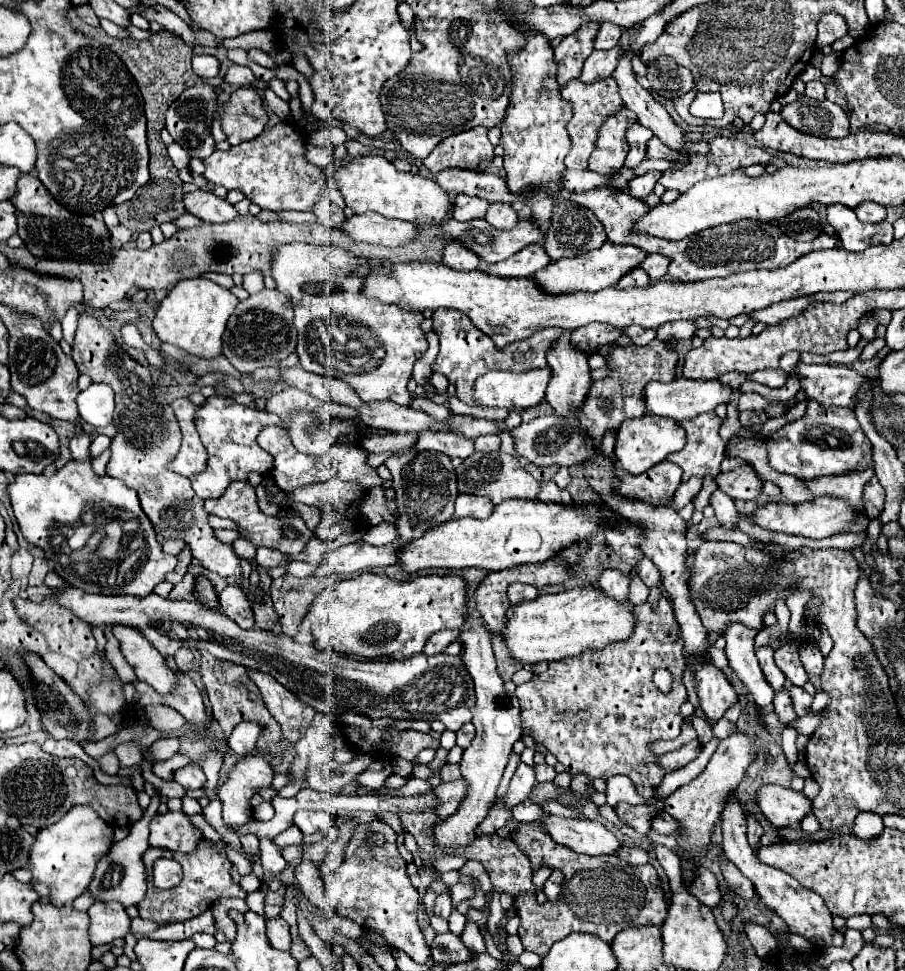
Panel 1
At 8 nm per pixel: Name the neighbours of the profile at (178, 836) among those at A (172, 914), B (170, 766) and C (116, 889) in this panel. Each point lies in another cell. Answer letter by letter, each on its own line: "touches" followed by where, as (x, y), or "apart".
A: touches (191, 852)
B: apart
C: touches (148, 829)

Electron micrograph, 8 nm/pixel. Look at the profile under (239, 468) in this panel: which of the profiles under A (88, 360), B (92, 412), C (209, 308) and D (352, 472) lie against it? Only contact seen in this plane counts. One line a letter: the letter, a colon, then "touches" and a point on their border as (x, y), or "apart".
A: touches (194, 491)
B: apart
C: apart
D: touches (265, 449)

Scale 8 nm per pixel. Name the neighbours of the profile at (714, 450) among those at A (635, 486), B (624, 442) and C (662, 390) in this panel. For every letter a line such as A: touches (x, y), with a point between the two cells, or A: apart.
A: touches (677, 465)
B: touches (685, 441)
C: touches (696, 415)

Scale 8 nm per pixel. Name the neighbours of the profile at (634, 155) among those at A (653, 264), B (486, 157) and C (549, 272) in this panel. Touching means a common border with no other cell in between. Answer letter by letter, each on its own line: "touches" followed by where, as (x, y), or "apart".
A: apart
B: apart
C: apart

